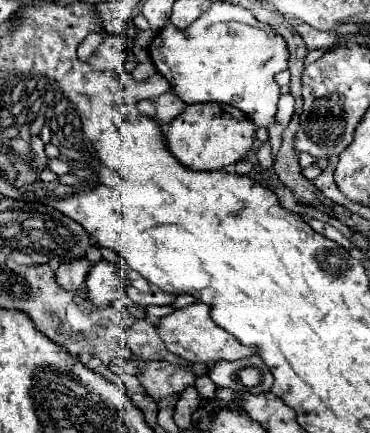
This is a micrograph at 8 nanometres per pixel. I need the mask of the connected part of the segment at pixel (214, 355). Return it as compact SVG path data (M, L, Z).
M194 303L184 309L176 309L172 315L164 317L158 325L158 335L166 343L166 347L186 359L186 361L208 361L206 365L214 365L214 361L236 361L242 357L256 355L256 347L246 347L240 341L236 341L234 335L228 335L222 327L218 327L210 317L210 305L208 303Z

